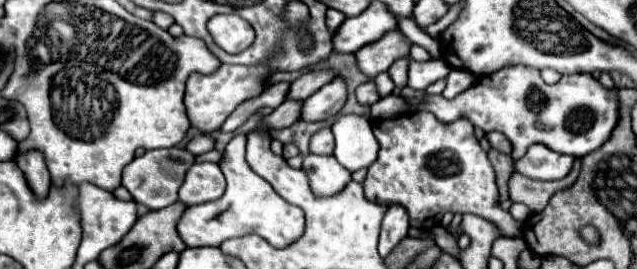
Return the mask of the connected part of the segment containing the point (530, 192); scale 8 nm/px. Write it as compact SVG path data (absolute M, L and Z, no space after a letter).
M576 170L572 174L568 174L562 180L554 180L554 182L542 182L542 180L532 180L520 172L514 172L510 178L510 198L512 202L522 202L526 204L532 212L542 212L544 206L548 204L550 196L556 194L558 190L564 190L568 186L572 186L576 180Z

